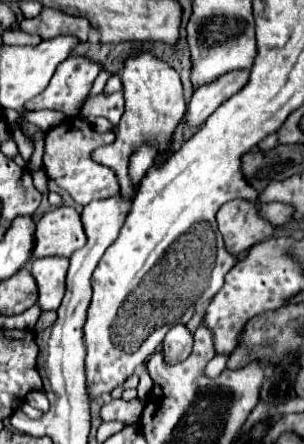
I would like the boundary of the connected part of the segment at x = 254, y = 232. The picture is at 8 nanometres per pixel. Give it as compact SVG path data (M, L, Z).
M230 201L218 211L218 227L230 253L244 253L252 245L274 235L276 227L260 215L260 205L250 201Z

